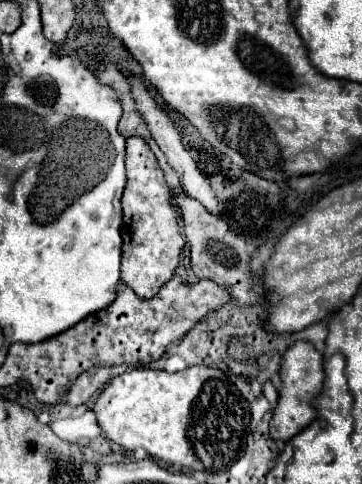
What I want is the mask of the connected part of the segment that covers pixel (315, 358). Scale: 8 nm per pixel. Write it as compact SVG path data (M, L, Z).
M296 340L282 356L280 364L280 378L282 378L282 390L276 408L272 410L270 420L270 436L274 440L284 440L296 436L300 430L304 430L316 416L316 410L312 408L312 400L322 392L324 382L324 370L322 370L322 354L314 348L312 342Z

